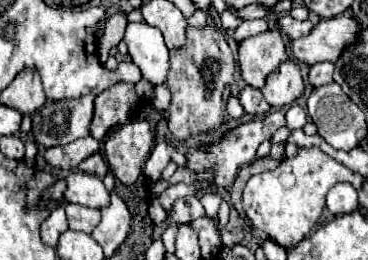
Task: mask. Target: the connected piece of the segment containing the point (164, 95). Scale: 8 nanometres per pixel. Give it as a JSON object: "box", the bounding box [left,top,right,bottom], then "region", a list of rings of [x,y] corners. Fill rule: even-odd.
{"box":[151,84,171,112],"region":[[[163,84],[161,88],[155,88],[155,92],[153,92],[153,96],[151,96],[151,104],[153,104],[159,112],[165,112],[165,110],[169,108],[169,100],[171,100],[171,96],[169,96],[169,90],[165,88],[165,84]]]}

